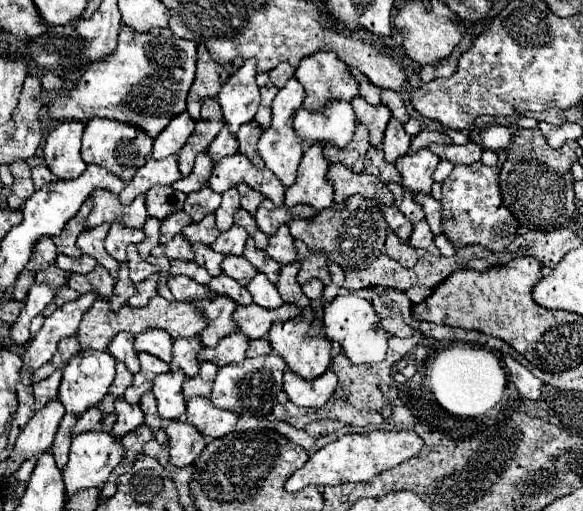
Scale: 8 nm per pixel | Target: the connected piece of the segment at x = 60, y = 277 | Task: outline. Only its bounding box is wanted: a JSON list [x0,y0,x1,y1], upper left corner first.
[37,263,69,289]

